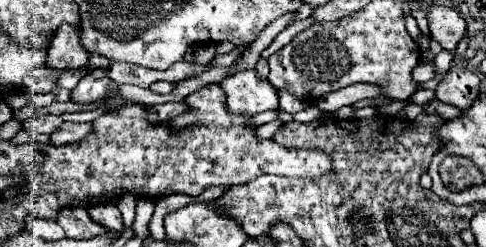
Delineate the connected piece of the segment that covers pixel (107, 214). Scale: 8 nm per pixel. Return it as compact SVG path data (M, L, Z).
M112 203L90 205L86 211L90 213L90 219L94 219L96 223L100 223L100 225L106 227L106 229L118 229L118 231L124 229L124 225L122 225L122 215L120 215L118 207L112 205Z

